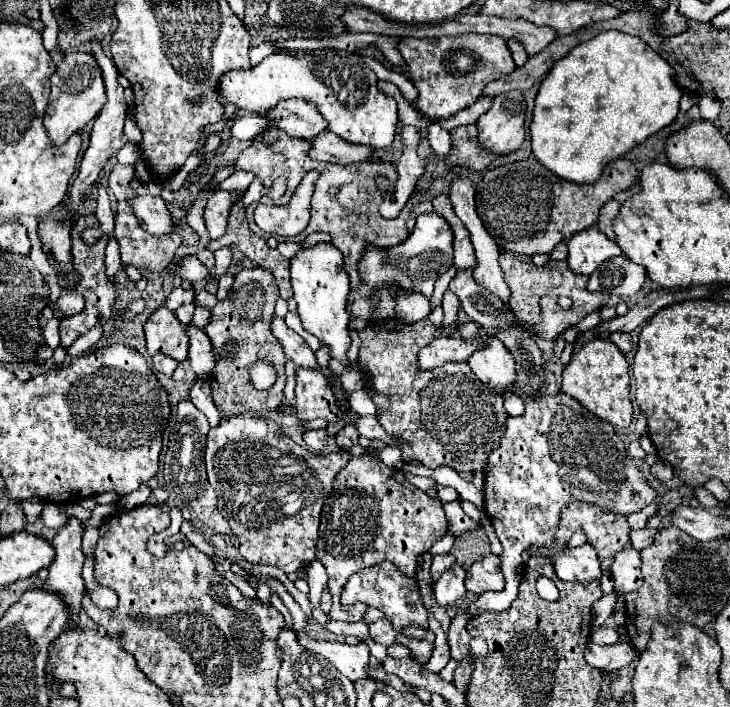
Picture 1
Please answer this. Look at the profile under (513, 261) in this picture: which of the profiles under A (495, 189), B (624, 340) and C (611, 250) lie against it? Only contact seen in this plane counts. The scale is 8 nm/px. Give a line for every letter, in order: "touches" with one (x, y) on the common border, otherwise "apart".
A: touches (512, 253)
B: apart
C: touches (574, 271)

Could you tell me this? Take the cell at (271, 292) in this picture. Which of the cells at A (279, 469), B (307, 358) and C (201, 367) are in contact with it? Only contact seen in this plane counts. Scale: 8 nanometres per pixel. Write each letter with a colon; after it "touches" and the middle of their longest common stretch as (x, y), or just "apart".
A: touches (240, 413)
B: touches (277, 338)
C: touches (212, 351)

